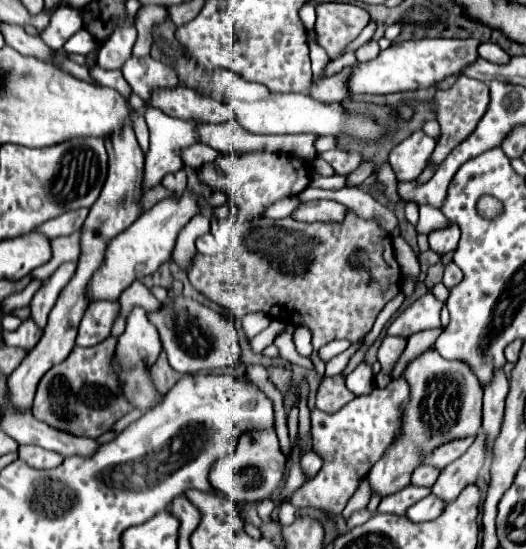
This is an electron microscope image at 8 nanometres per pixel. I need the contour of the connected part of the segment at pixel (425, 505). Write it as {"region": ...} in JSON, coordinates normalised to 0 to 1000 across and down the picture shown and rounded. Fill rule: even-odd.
{"region":[[[814,902],[806,909],[798,909],[791,920],[783,920],[776,931],[772,931],[772,942],[787,953],[802,953],[802,949],[821,949],[829,942],[837,942],[837,934],[844,931],[848,916],[837,913],[837,905],[829,909],[829,902]]]}

